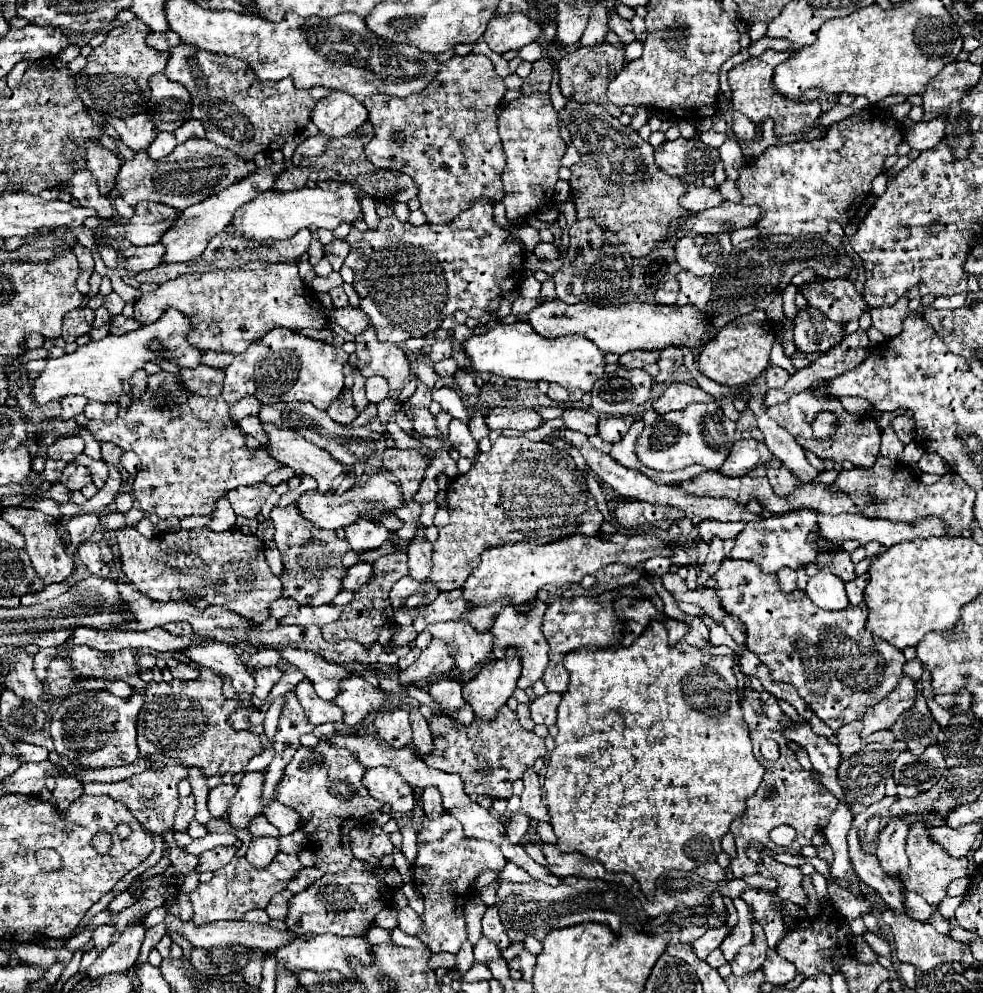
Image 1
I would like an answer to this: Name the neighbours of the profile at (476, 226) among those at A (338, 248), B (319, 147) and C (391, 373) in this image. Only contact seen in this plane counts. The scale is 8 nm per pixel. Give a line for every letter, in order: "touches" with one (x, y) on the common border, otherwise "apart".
A: touches (349, 247)
B: apart
C: touches (383, 341)

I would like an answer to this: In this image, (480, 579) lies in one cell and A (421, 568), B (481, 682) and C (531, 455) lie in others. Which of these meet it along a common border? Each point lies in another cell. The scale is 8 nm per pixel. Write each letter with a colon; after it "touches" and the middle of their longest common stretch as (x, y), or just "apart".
A: apart
B: apart
C: touches (514, 542)

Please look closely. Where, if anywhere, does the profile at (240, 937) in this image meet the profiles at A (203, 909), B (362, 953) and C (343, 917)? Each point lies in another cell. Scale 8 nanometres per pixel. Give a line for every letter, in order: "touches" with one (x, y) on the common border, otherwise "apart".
A: touches (215, 921)
B: touches (284, 944)
C: touches (293, 933)

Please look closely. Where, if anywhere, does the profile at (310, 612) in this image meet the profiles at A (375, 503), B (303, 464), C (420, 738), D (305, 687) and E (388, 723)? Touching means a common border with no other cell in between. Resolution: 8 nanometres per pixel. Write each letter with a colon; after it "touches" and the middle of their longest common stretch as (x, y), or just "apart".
A: apart
B: apart
C: apart
D: apart
E: apart

